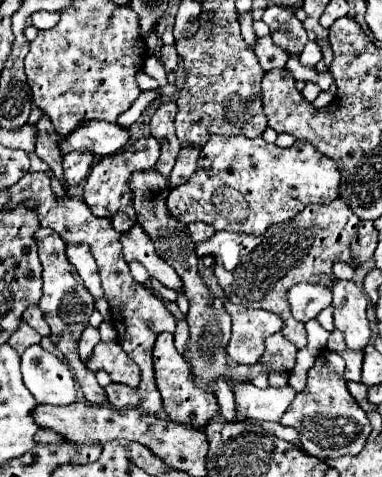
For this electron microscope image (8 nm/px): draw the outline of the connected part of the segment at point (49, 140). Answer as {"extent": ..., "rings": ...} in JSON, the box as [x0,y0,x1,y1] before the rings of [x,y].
{"extent":[35,115,65,187],"rings":[[[43,115],[39,119],[39,123],[35,125],[39,129],[39,135],[37,135],[37,149],[35,153],[51,167],[51,171],[55,173],[55,177],[59,179],[59,183],[63,187],[65,185],[65,179],[63,179],[63,167],[61,167],[61,149],[57,147],[57,143],[61,143],[61,137],[55,133],[53,125],[49,123],[49,119]]]}

